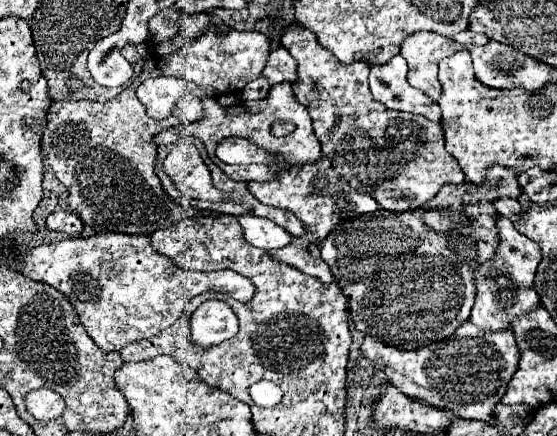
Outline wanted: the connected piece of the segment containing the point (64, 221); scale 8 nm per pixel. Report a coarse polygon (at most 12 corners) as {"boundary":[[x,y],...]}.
{"boundary":[[73,212],[47,216],[49,230],[73,236],[83,232],[83,222]]}

